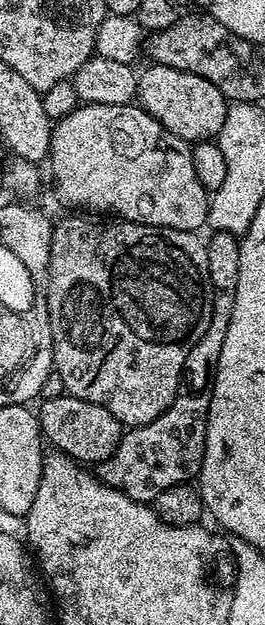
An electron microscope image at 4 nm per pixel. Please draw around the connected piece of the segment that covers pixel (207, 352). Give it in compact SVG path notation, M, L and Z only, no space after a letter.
M216 231L205 240L206 252L208 253L208 277L213 291L214 308L208 321L208 329L204 329L204 337L188 349L188 357L184 357L184 369L176 389L176 397L172 405L156 421L148 425L129 428L123 434L122 440L118 442L118 448L103 463L97 464L96 474L102 482L132 497L132 501L137 503L153 504L164 489L172 489L172 485L190 483L197 476L202 467L202 458L206 448L206 422L208 421L208 409L212 401L212 389L214 388L214 372L218 369L220 361L220 349L224 349L224 337L228 337L228 321L232 321L232 305L234 304L234 294L236 293L236 281L240 277L240 247L239 236L227 231Z

